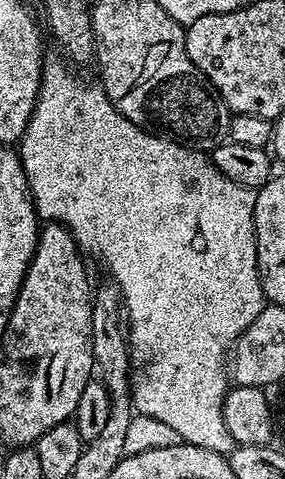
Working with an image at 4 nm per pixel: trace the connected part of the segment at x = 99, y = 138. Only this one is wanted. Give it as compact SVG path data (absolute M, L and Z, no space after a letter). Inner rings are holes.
M47 59L43 62L43 74L39 80L35 106L17 145L19 164L23 166L23 173L27 176L27 186L31 189L35 212L48 222L66 227L80 250L88 258L96 257L111 272L108 273L110 280L118 285L123 303L127 306L129 347L134 360L136 357L141 365L137 377L134 376L132 380L134 410L175 429L184 444L205 447L214 453L229 455L237 445L224 423L224 399L229 392L229 354L236 339L253 323L253 319L257 319L257 315L261 315L265 304L263 285L259 281L256 190L241 187L241 183L233 183L233 179L225 179L225 175L217 171L206 152L192 149L190 145L180 145L170 137L161 137L134 125L129 119L125 119L125 115L115 110L115 105L98 84L90 85L89 82L82 81L66 60L58 60Z

